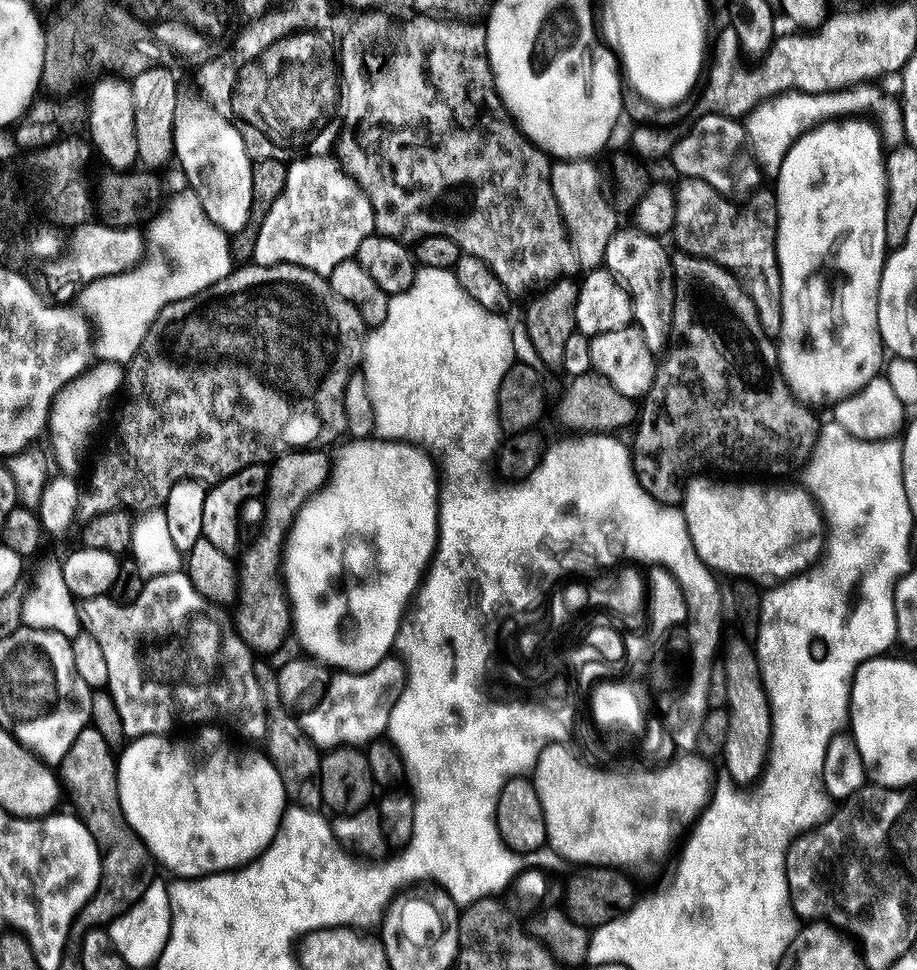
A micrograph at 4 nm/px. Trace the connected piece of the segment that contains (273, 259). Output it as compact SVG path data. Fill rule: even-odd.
M306 154L293 159L288 164L286 182L279 192L261 224L257 225L253 263L298 264L326 278L340 262L353 259L358 246L375 231L373 207L368 196L335 157Z

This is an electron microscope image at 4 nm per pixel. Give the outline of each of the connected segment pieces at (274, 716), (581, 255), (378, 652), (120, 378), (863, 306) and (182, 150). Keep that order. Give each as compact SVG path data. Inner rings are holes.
M255 659L254 674L258 678L259 689L263 692L265 711L268 714L267 734L264 739L266 754L282 774L289 801L304 808L319 809L323 805L320 750L300 728L299 719L281 702L276 668L271 665L269 659Z
M588 158L557 159L550 174L550 186L554 190L554 198L558 198L558 210L574 246L574 254L584 270L596 270L603 265L606 246L618 231L616 212L612 209L603 186L600 185L600 172L592 163Z
M352 438L347 442L349 444L342 445L337 450L336 456L334 452L331 457L328 481L301 506L291 528L288 529L288 538L284 542L282 575L284 590L288 593L288 604L292 608L294 637L301 649L311 659L327 664L329 669L342 672L365 672L378 666L378 662L385 660L393 651L400 622L404 619L410 607L410 601L415 597L420 581L428 570L428 564L432 561L432 555L436 552L436 532L440 529L440 481L435 459L419 444L379 438L367 440Z
M100 360L93 363L87 372L82 373L77 380L66 384L56 395L49 416L48 436L52 438L52 456L61 473L76 474L84 464L84 455L104 420L104 411L108 408L112 396L120 392L124 384L124 364L114 360Z
M833 118L817 124L810 131L802 133L790 146L782 166L774 173L776 188L776 253L778 270L782 278L782 326L776 346L780 369L796 397L809 406L828 404L835 406L839 400L853 396L866 382L881 375L886 364L886 349L878 328L878 290L882 282L884 262L888 259L889 247L886 242L886 206L888 205L888 175L884 169L886 159L882 147L882 132L868 118Z
M197 98L177 107L174 156L177 161L180 159L181 170L192 183L189 184L191 191L200 195L209 218L225 234L239 234L249 225L252 191L258 188L252 181L252 153L248 150L243 131L231 119L228 121L218 109L208 108L205 100Z

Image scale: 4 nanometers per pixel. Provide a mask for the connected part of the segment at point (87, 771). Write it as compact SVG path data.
M89 726L82 730L82 734L78 734L78 738L74 738L74 746L70 746L70 750L66 750L66 758L58 765L58 776L62 781L63 791L66 793L67 799L68 796L72 799L72 804L76 807L73 808L75 815L79 816L80 821L86 826L86 830L90 830L94 842L101 850L100 885L90 898L90 902L86 902L86 906L82 906L82 910L72 924L72 928L81 928L84 933L90 931L91 928L111 924L114 918L118 918L126 909L134 906L134 902L138 902L138 898L142 898L146 886L150 886L150 882L154 879L152 855L148 853L148 847L144 845L142 838L138 838L138 834L128 825L122 814L122 806L118 798L118 782L116 781L116 762L114 749L108 745L106 738L102 738L102 734L98 734L96 728Z

